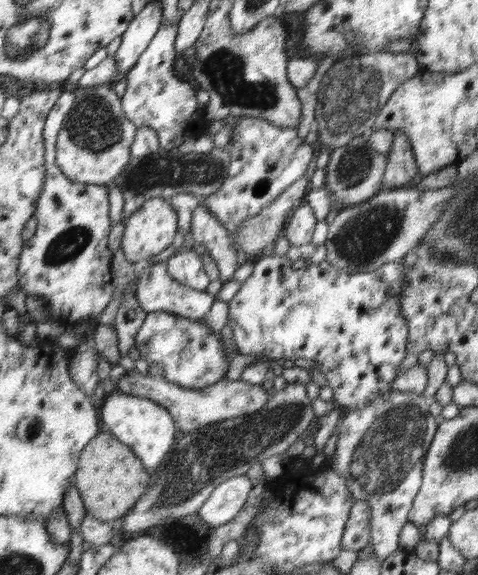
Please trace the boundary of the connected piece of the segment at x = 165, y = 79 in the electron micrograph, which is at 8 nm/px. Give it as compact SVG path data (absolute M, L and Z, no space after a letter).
M164 21L162 23L160 31L140 54L134 67L127 72L127 88L120 99L121 109L128 120L137 128L152 128L158 134L159 147L174 150L190 137L200 137L208 121L206 109L202 109L203 106L198 104L195 96L197 86L174 74L174 60L178 55L175 49L177 25L165 25Z

